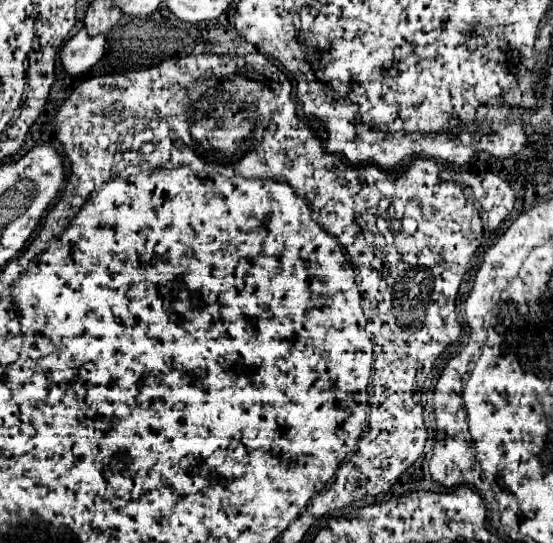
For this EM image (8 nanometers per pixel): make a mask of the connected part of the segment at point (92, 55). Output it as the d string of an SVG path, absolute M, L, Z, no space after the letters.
M81 28L61 50L61 62L65 70L73 76L79 76L87 72L91 66L95 66L105 50L105 36L89 36L85 28Z

